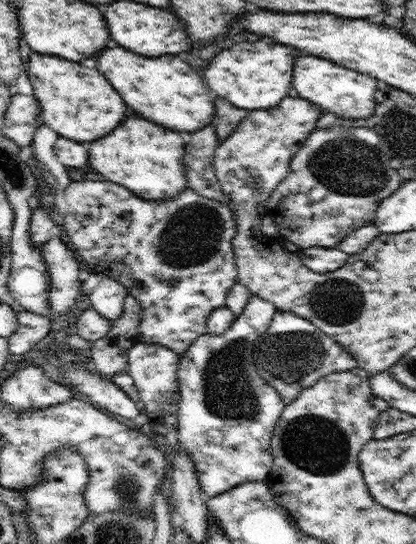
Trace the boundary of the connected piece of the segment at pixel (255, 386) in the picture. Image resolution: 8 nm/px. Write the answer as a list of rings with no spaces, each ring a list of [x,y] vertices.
[[[252,295],[243,312],[236,316],[227,331],[221,336],[203,334],[180,357],[176,372],[180,390],[176,426],[179,449],[176,451],[183,449],[190,454],[190,459],[196,464],[202,491],[210,497],[219,496],[244,482],[263,482],[273,466],[271,439],[286,406],[277,389],[258,373],[253,344],[267,332],[277,311],[273,303]]]

